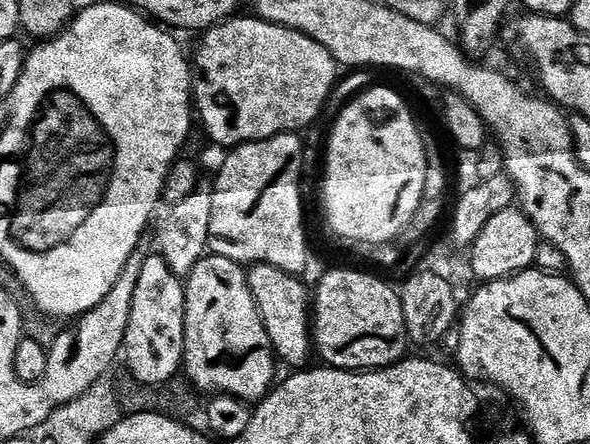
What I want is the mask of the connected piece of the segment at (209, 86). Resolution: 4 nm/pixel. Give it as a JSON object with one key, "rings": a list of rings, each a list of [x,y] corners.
{"rings":[[[232,17],[202,32],[199,52],[193,55],[193,107],[207,135],[224,149],[259,142],[287,132],[302,132],[323,111],[335,87],[334,57],[317,41],[300,31],[266,23],[264,19]]]}

